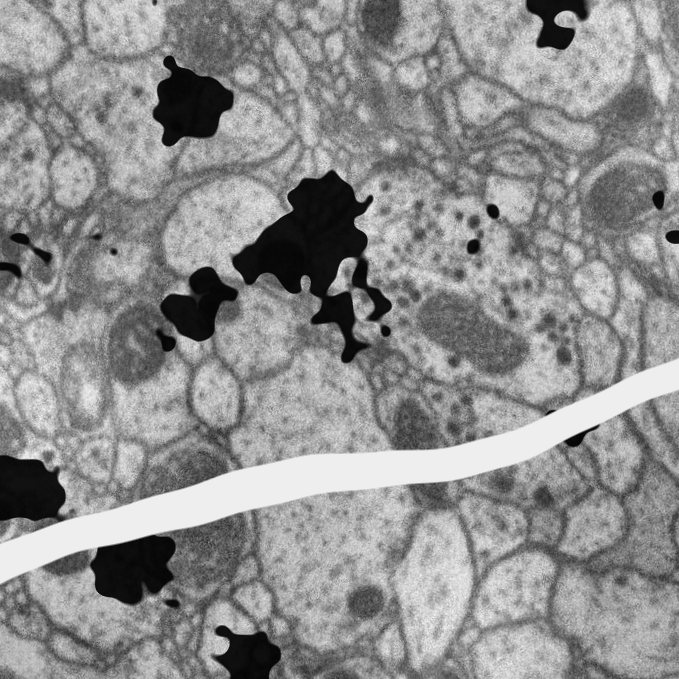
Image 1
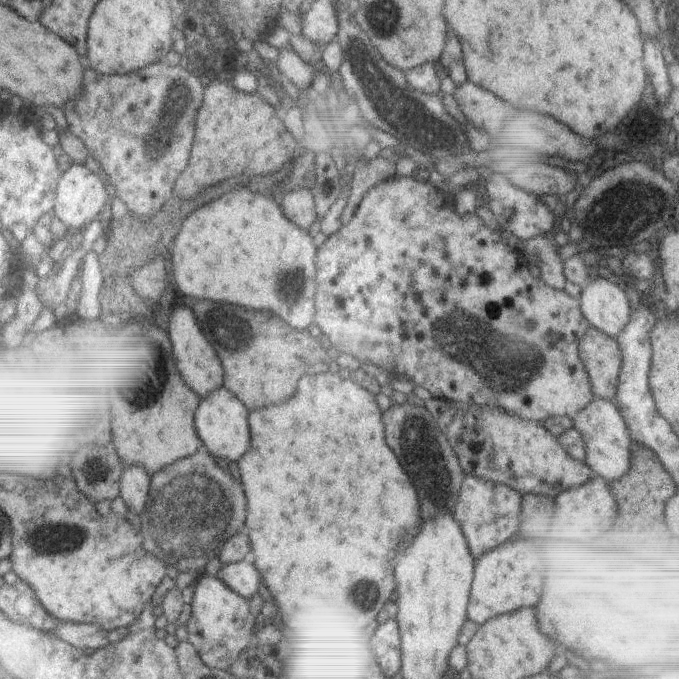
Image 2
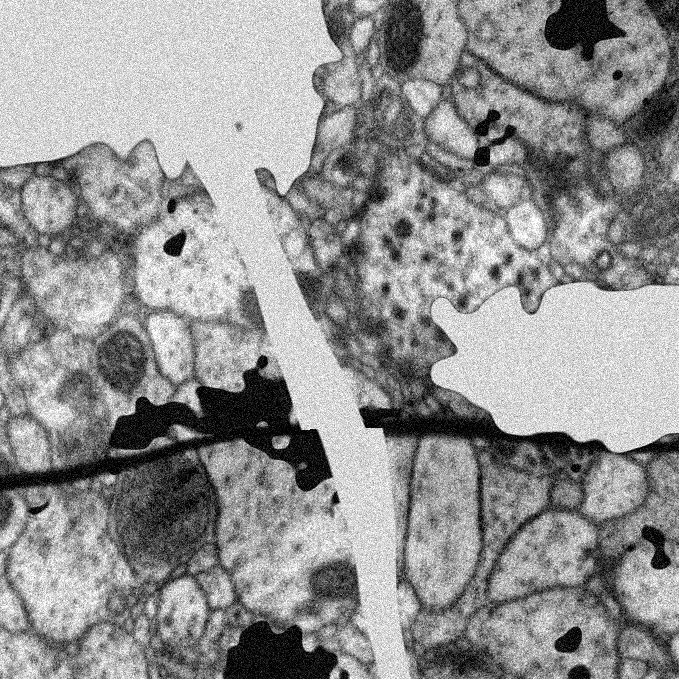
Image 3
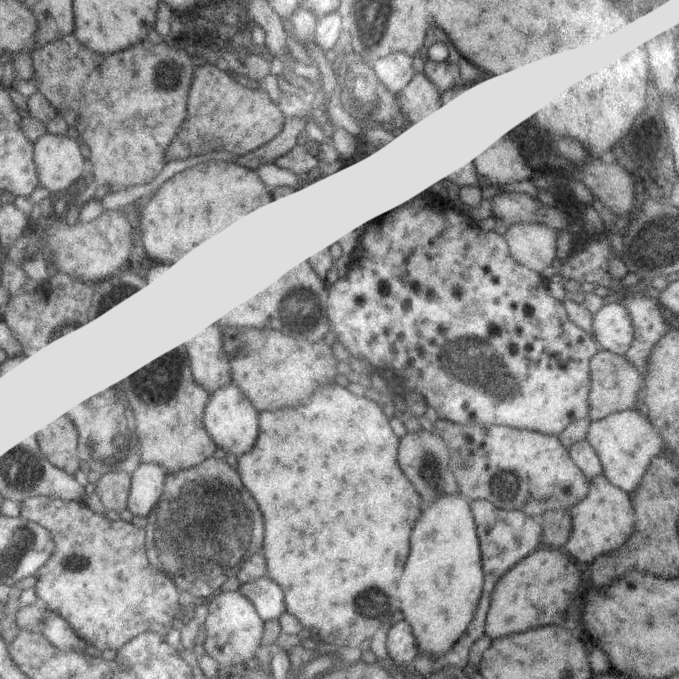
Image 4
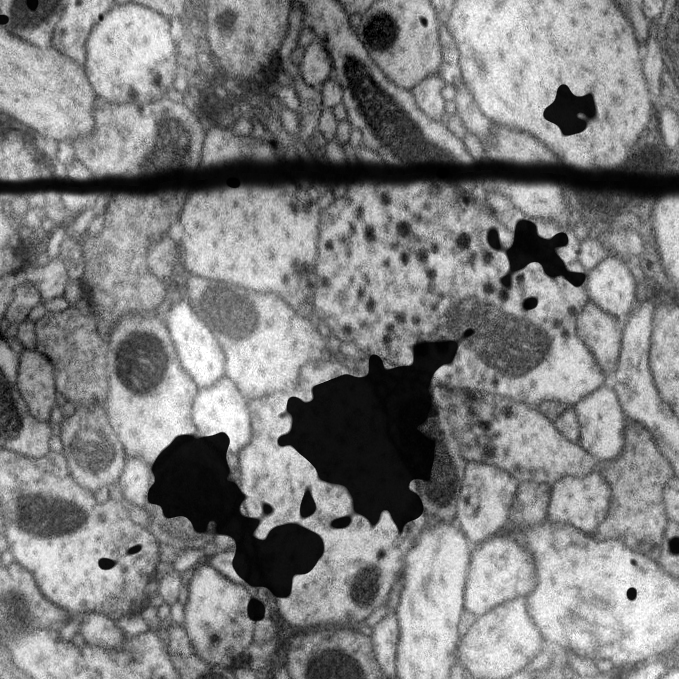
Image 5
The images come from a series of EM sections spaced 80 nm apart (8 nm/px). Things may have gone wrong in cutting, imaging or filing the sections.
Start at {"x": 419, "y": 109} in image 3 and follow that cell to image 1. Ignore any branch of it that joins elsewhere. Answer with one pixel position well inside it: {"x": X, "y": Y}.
{"x": 412, "y": 75}

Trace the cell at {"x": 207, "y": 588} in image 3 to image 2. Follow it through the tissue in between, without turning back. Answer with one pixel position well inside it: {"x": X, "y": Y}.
{"x": 242, "y": 578}

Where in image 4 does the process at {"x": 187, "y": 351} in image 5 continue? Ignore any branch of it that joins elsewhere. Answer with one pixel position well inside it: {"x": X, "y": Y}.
{"x": 205, "y": 341}

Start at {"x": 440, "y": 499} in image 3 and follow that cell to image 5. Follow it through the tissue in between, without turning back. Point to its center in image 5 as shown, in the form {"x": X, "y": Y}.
{"x": 435, "y": 569}

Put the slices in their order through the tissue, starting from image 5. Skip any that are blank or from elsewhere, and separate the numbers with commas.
5, 2, 1, 4, 3

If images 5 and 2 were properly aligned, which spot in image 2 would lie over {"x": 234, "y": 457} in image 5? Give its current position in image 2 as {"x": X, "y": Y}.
{"x": 234, "y": 471}

